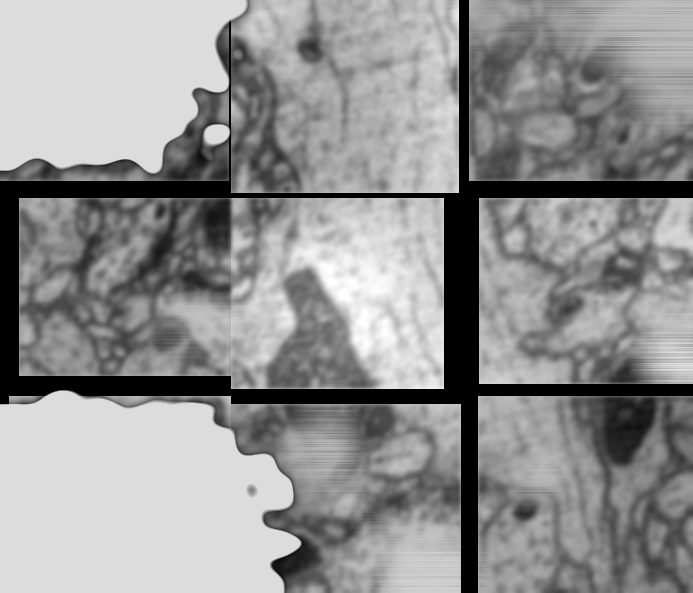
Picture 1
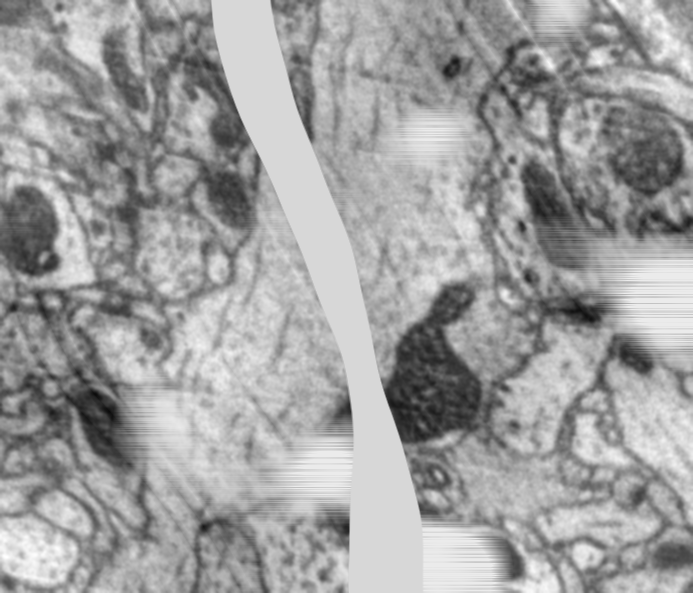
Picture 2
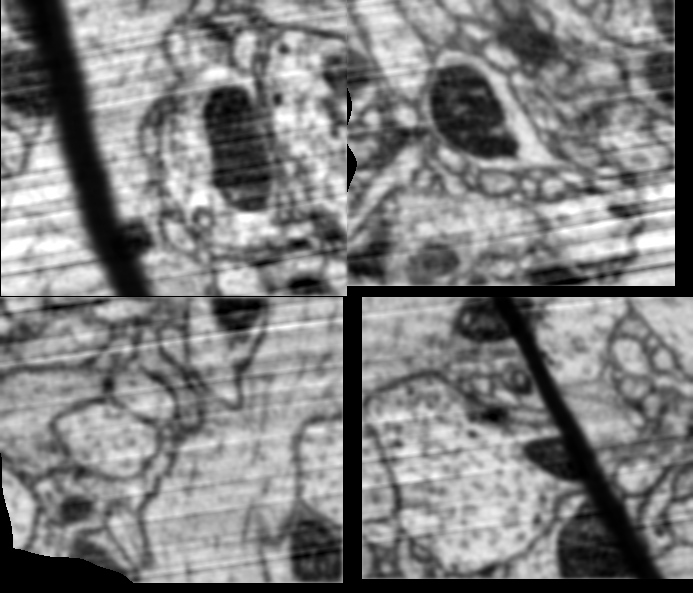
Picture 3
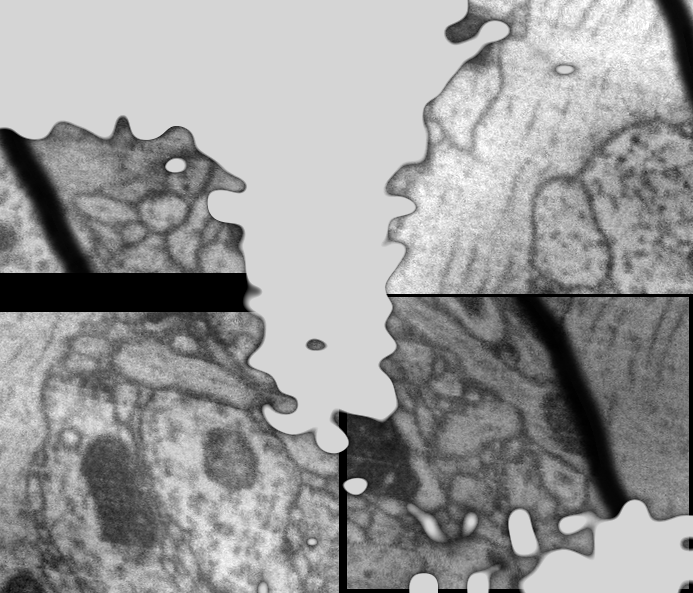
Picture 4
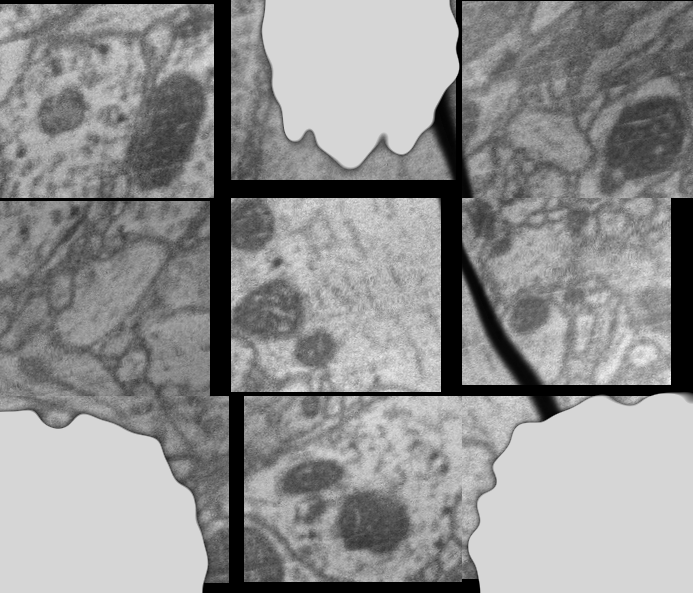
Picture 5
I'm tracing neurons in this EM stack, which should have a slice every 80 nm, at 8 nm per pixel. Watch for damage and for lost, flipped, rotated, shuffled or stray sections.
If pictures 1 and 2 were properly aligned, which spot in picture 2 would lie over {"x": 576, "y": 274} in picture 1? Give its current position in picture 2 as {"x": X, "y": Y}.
{"x": 157, "y": 312}

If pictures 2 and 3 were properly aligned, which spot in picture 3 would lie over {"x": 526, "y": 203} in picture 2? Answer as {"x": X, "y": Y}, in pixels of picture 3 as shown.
{"x": 209, "y": 142}

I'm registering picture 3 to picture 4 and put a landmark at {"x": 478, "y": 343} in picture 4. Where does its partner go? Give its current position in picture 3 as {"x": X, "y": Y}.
{"x": 570, "y": 0}

